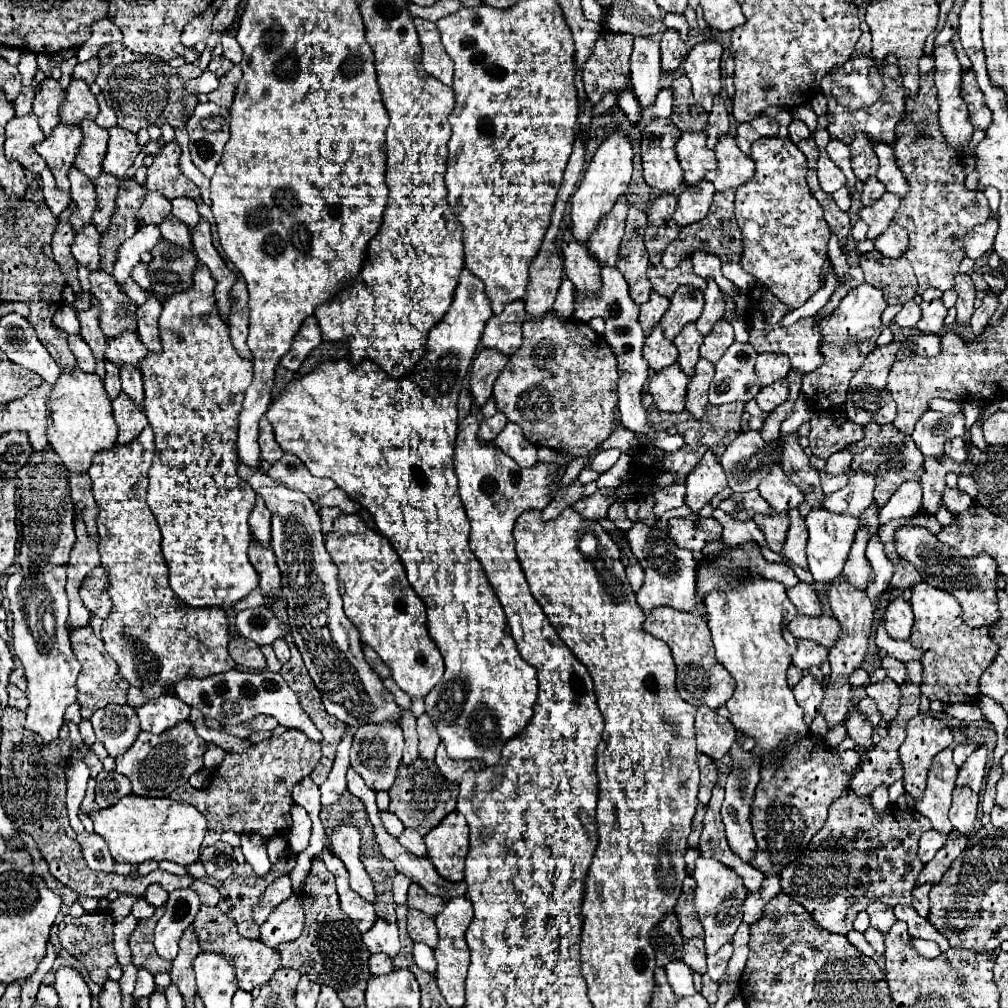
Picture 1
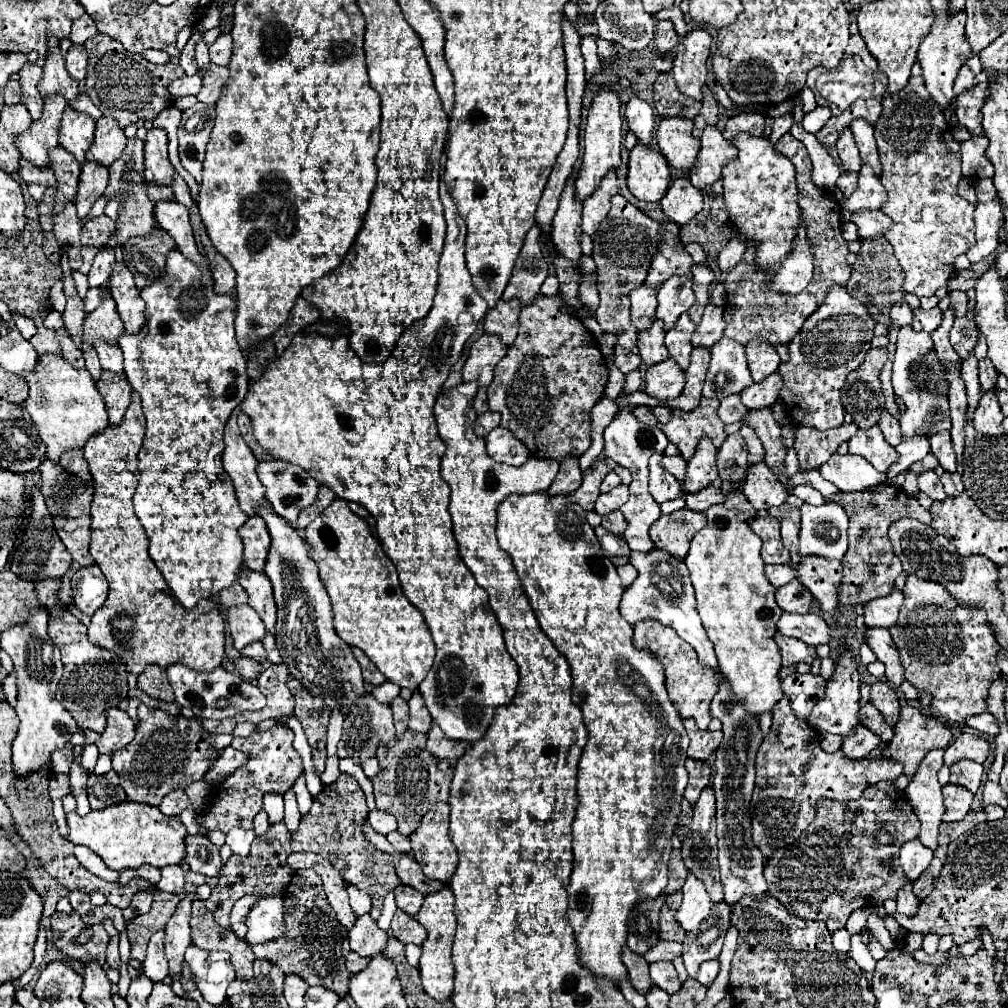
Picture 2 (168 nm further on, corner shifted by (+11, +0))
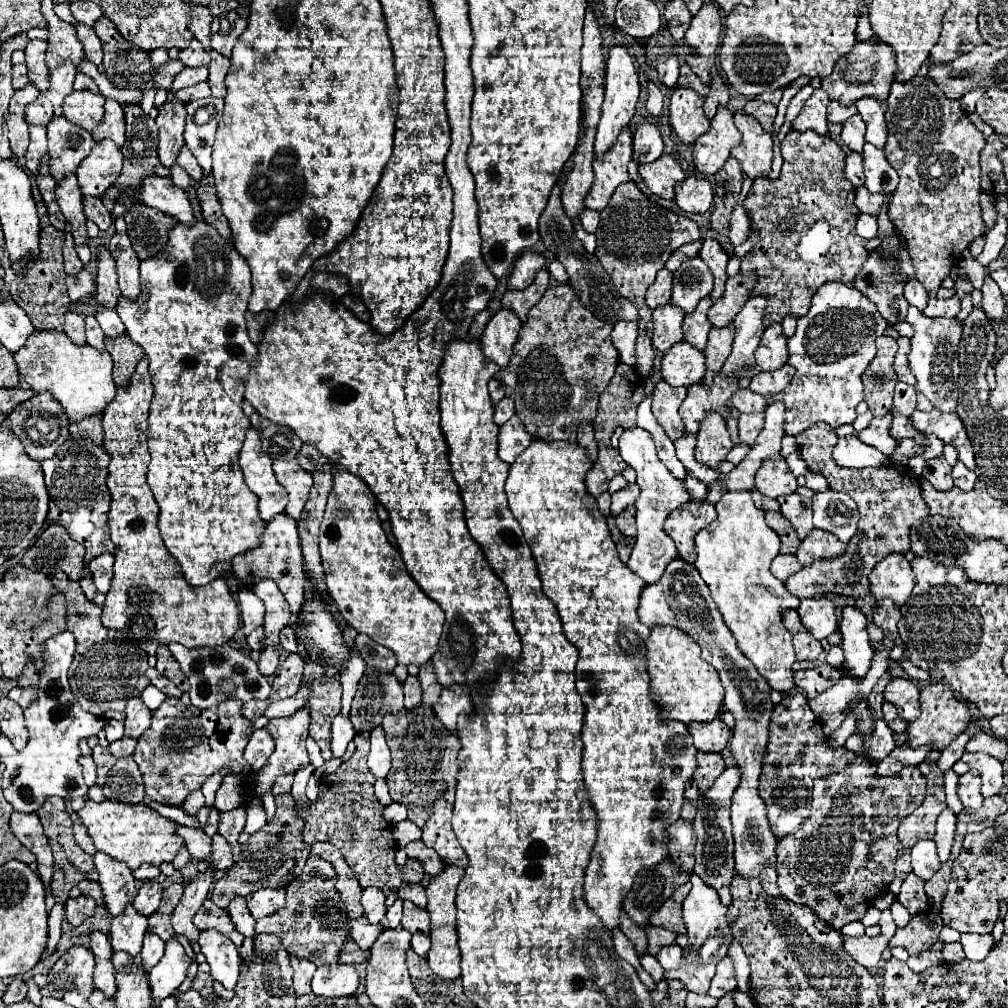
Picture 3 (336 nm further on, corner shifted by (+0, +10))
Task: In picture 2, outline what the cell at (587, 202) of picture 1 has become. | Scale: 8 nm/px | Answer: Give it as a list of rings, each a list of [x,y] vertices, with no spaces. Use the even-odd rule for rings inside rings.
[[[602,89],[594,101],[592,109],[588,113],[588,123],[584,131],[584,155],[582,155],[582,165],[578,169],[576,181],[574,181],[574,199],[584,203],[598,187],[604,175],[610,171],[618,171],[620,167],[620,149],[622,149],[622,117],[620,117],[620,101],[612,89]]]

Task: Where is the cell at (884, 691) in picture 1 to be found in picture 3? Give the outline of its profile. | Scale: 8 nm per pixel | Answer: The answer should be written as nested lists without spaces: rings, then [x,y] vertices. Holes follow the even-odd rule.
[[[893,679],[885,689],[885,701],[893,703],[907,723],[919,717],[919,687],[911,679]]]

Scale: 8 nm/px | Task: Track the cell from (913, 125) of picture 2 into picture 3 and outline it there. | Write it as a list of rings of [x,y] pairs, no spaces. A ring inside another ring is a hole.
[[[915,77],[909,83],[895,81],[887,97],[887,143],[885,157],[899,173],[899,185],[889,201],[889,219],[905,237],[917,281],[933,291],[949,275],[949,269],[961,261],[961,253],[969,243],[985,235],[981,217],[981,185],[979,185],[979,153],[983,149],[983,133],[971,123],[959,101],[949,101],[943,91],[927,77]]]

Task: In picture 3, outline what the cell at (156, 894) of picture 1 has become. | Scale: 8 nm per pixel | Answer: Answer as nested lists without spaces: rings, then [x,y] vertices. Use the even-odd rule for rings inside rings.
[[[145,881],[133,899],[135,911],[145,917],[155,913],[155,909],[159,907],[159,901],[161,901],[161,893],[163,893],[163,887],[157,881]]]

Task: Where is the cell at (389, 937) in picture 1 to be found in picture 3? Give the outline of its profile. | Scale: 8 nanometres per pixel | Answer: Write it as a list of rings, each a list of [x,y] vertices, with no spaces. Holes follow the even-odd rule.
[[[365,917],[349,921],[349,935],[363,951],[371,949],[371,945],[375,943],[381,931],[383,931],[383,925],[371,925]]]

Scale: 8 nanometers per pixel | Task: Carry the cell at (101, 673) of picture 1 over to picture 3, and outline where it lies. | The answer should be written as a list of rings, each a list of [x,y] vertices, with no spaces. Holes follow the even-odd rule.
[[[57,571],[49,575],[53,589],[57,593],[63,593],[67,599],[67,631],[71,631],[77,639],[77,653],[71,663],[71,689],[75,693],[75,699],[79,705],[101,717],[101,719],[125,719],[125,703],[131,697],[139,697],[141,691],[149,685],[149,679],[145,675],[147,671],[147,653],[133,645],[123,633],[105,629],[99,615],[101,609],[91,603],[85,595],[79,583],[69,581],[65,573]]]

